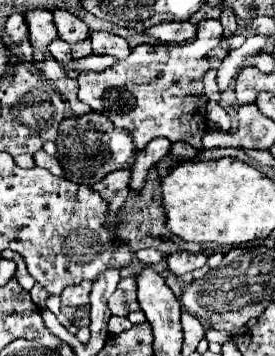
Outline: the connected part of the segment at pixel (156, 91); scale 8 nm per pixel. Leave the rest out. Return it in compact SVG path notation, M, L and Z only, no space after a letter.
M202 20L198 36L186 44L140 44L132 54L102 72L80 72L78 98L94 112L102 112L116 126L126 128L138 150L152 138L164 136L170 142L188 142L202 150L202 134L208 130L206 118L196 110L196 92L186 90L188 82L200 82L208 70L206 54L222 40L218 20Z

